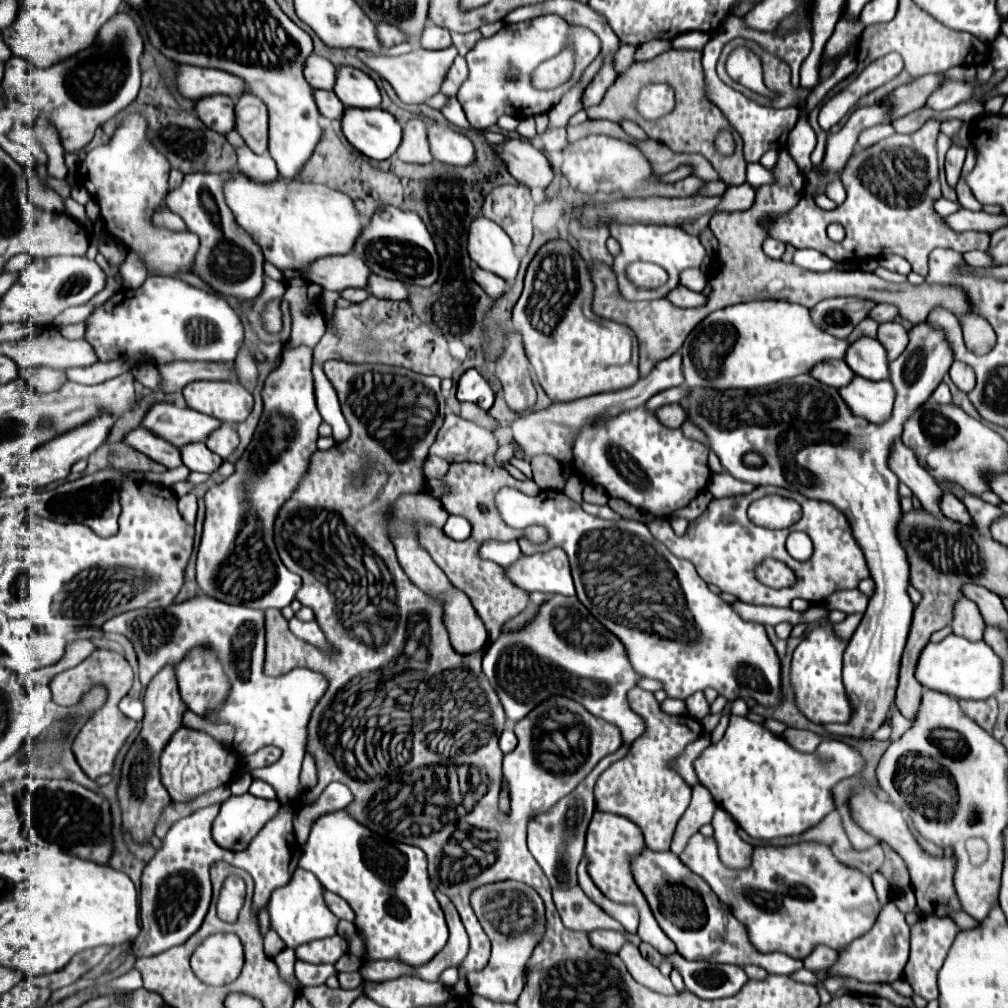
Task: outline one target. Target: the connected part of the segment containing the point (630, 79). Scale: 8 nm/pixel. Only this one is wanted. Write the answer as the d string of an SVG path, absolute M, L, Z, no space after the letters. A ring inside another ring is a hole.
M667 50L659 56L655 56L653 60L645 60L645 62L635 62L623 76L619 76L615 80L615 84L607 90L605 98L601 104L587 108L587 116L591 120L613 120L619 122L623 118L629 118L633 122L637 122L649 138L653 140L661 140L663 144L667 144L673 152L699 152L703 154L713 168L719 172L719 176L723 178L725 184L729 186L739 186L745 182L745 160L743 160L743 142L739 138L736 130L730 127L728 120L723 118L723 113L719 108L705 98L703 92L703 68L701 68L701 52L697 50ZM647 84L667 84L675 90L675 110L659 120L643 120L643 116L639 116L639 112L635 112L635 96L639 94L639 88L645 88ZM723 130L732 132L733 140L735 140L735 152L731 156L723 156L717 152L715 148L715 136Z

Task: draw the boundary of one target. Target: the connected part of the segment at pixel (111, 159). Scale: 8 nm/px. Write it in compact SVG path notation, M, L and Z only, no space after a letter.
M131 114L115 130L113 138L87 154L79 168L79 180L95 196L107 234L129 250L137 252L147 268L147 274L175 276L191 272L195 252L199 250L199 236L193 232L173 232L153 224L153 214L165 206L169 194L169 162L147 140L147 122L141 114Z

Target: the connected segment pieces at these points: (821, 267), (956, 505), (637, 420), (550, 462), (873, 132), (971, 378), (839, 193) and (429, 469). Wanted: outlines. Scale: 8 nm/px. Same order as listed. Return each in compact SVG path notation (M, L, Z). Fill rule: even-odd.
M797 250L793 262L805 270L815 270L815 272L827 272L835 268L835 262L817 250Z
M943 494L943 504L939 504L939 508L943 508L943 514L951 520L957 520L961 524L973 524L969 520L969 512L963 506L963 502L959 498L955 498L953 494Z
M645 406L627 410L603 424L585 426L575 442L573 454L575 468L589 482L603 486L611 498L621 498L653 516L669 516L685 508L705 490L711 478L707 466L709 448L685 438L681 430L663 426Z
M549 454L533 456L531 468L533 468L533 480L535 480L535 484L539 484L541 490L545 490L545 488L561 490L565 486L563 466L553 456L549 456Z
M885 124L885 126L875 126L875 128L867 128L867 130L863 130L861 134L859 134L859 140L857 140L857 148L867 148L867 146L871 146L871 144L877 144L879 140L883 140L883 138L887 138L887 136L891 136L895 130L889 126L889 124Z
M953 362L949 376L957 384L957 388L963 392L971 392L975 388L975 372L971 366L967 366L963 362Z
M833 180L831 184L827 184L827 192L825 192L825 196L829 196L833 202L841 204L841 202L845 200L845 188L843 188L843 184L841 184L839 180Z
M429 456L425 462L425 476L445 476L449 470L449 462L437 456Z

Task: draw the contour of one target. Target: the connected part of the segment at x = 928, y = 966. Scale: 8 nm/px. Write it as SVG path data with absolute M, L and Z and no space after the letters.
M925 916L911 928L911 956L905 966L905 980L913 986L915 994L921 994L925 1000L935 1000L939 996L937 972L941 970L947 950L955 940L957 932L959 928L953 924L953 920L937 918L937 916Z

